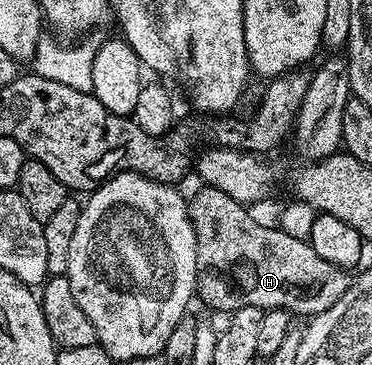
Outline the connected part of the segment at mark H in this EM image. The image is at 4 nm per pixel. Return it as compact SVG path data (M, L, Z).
M201 187L188 206L197 236L196 296L224 315L243 307L259 307L262 311L285 309L308 319L339 303L349 290L350 270L327 263L308 240L295 239L276 224L260 225L246 206L223 191Z

